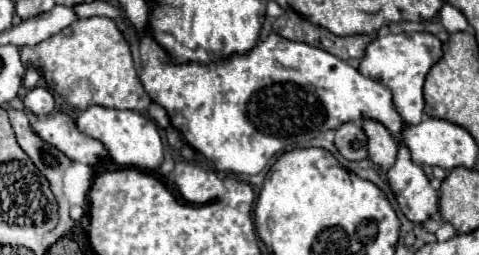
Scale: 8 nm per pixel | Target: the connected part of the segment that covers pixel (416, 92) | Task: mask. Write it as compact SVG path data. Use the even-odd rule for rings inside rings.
M398 32L378 36L360 62L360 72L372 80L384 82L394 98L396 110L406 124L418 124L424 118L422 86L430 68L442 58L442 42L430 32Z

